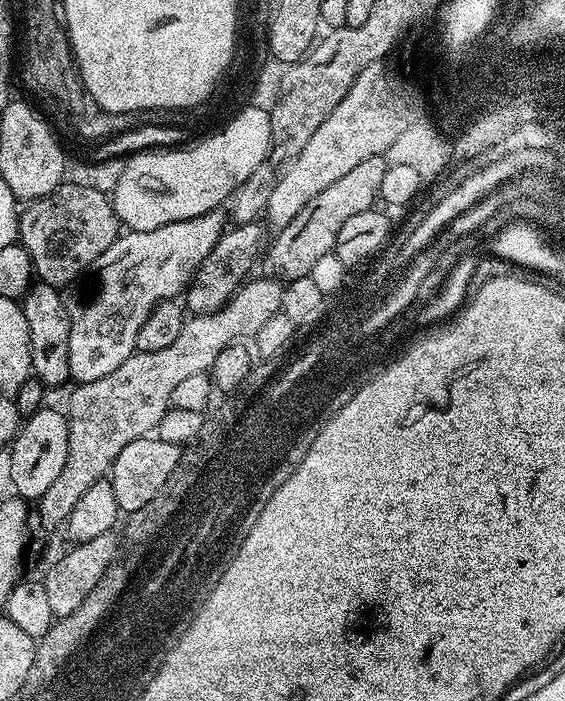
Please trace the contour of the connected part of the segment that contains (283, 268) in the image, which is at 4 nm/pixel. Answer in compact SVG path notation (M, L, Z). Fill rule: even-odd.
M371 156L366 162L358 162L354 170L349 170L338 182L326 186L322 194L310 198L294 218L290 218L288 225L279 229L276 236L271 237L266 248L266 260L272 267L271 275L284 282L307 277L314 270L315 264L326 253L333 251L338 238L338 230L342 230L346 218L354 218L354 214L362 214L366 209L373 207L380 200L382 177L386 175L389 161L384 156Z

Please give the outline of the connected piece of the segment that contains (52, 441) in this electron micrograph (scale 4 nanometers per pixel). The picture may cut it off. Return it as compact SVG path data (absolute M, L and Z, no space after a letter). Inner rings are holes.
M41 406L31 413L21 423L16 439L10 445L11 459L11 477L15 488L15 495L26 502L39 501L42 494L46 494L46 490L50 490L54 478L58 478L58 474L62 470L62 466L66 466L66 454L68 453L68 417L63 411L60 412L56 408L47 408Z

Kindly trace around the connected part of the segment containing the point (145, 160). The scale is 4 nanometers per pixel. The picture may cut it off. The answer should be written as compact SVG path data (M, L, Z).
M249 108L236 124L232 124L232 128L222 130L222 134L208 140L208 144L193 148L144 150L133 155L123 165L121 176L111 189L112 209L121 225L134 232L158 230L158 226L170 222L182 222L215 212L223 200L225 203L236 188L242 186L258 166L262 166L271 148L270 112Z

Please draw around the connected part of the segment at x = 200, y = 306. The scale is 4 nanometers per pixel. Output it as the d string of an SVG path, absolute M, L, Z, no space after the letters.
M253 222L250 224L237 224L229 227L218 238L214 250L202 258L202 266L192 276L192 283L188 285L183 293L182 300L187 311L192 316L201 316L217 312L230 297L235 294L237 288L249 279L252 263L256 259L261 259L266 248L266 228L263 223Z

